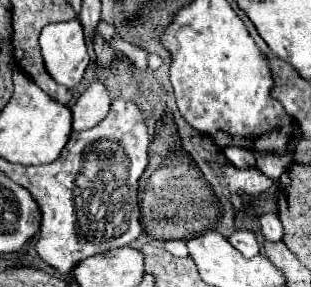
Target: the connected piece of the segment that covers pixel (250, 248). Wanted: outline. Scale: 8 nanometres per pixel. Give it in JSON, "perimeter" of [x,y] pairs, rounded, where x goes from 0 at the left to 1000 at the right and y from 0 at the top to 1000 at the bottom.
{"perimeter":[[[756,798],[749,819],[736,826],[736,847],[775,875],[781,895],[814,895],[833,882],[833,847],[820,833],[820,819],[807,805],[788,805],[788,798]]]}

